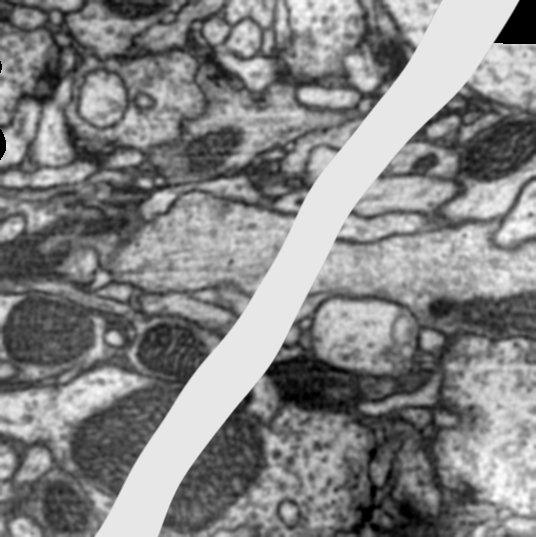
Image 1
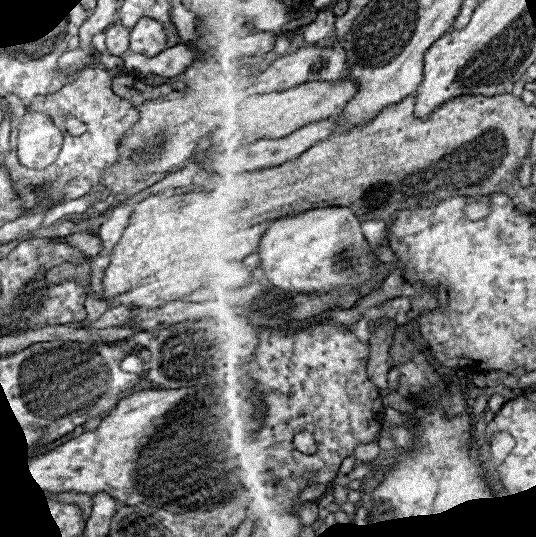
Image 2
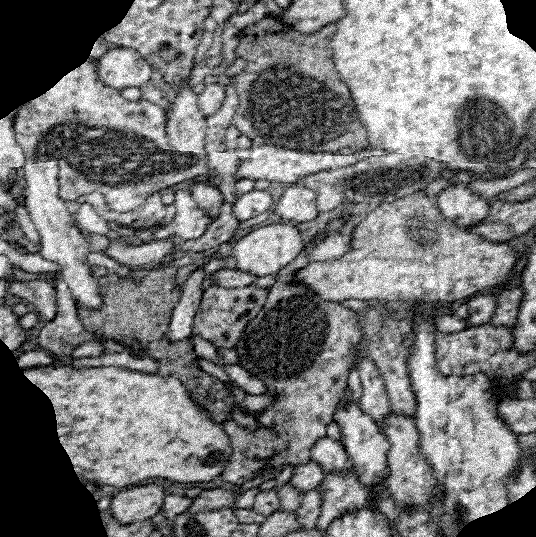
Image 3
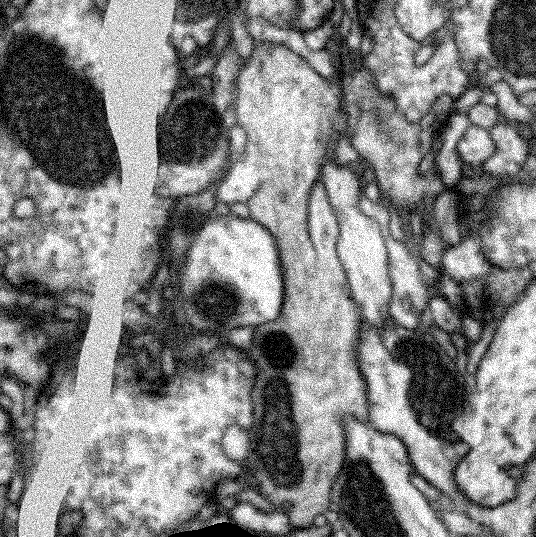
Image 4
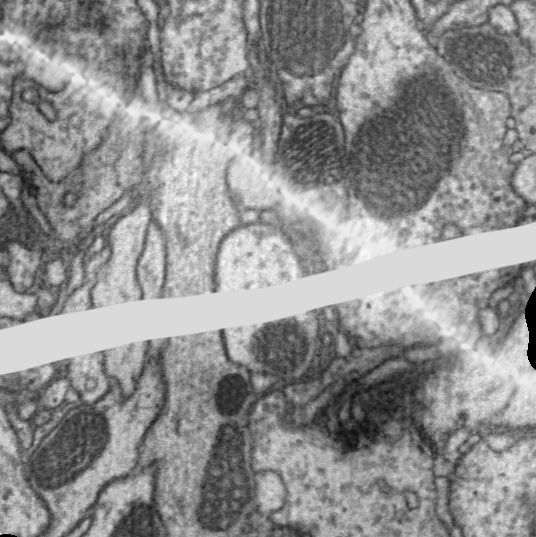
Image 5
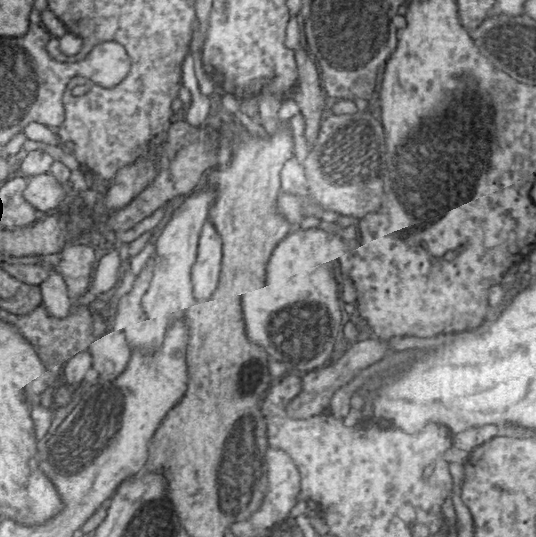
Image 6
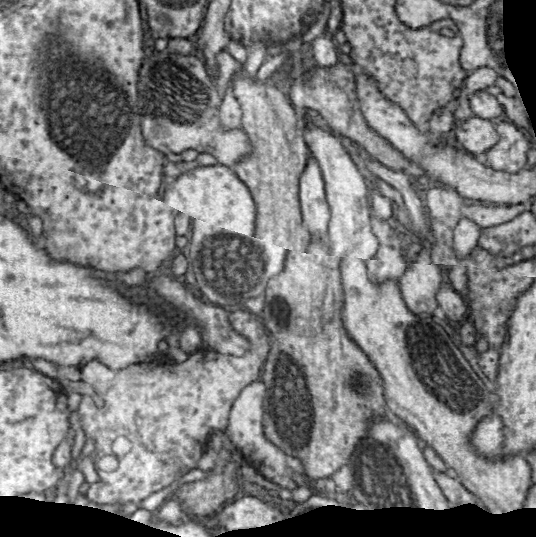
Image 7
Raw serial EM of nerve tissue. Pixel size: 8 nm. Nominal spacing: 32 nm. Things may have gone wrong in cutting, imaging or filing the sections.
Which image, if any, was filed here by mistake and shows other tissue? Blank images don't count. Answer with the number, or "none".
3

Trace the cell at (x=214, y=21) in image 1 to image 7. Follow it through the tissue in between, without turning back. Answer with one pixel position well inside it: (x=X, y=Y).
(x=484, y=105)

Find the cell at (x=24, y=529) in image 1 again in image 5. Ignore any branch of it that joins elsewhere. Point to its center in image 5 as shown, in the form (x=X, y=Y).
(x=499, y=17)

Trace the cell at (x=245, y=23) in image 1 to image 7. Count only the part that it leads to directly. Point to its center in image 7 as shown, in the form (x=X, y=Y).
(x=477, y=136)

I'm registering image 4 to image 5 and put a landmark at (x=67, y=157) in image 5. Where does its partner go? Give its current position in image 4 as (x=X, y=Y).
(x=405, y=102)

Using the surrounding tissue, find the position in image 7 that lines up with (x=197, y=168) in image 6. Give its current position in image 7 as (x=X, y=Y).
(x=325, y=109)

